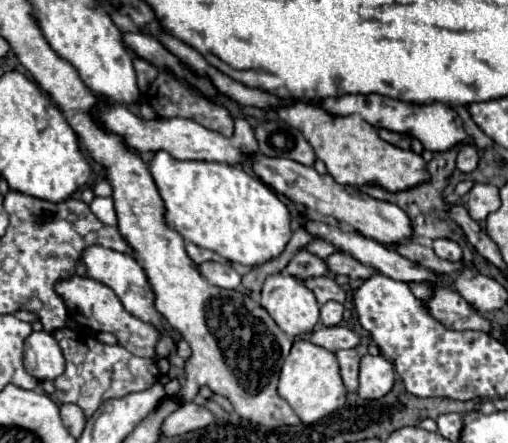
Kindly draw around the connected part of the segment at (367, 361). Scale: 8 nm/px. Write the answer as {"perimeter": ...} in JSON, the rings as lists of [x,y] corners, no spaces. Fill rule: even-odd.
{"perimeter":[[[363,356],[361,358],[361,372],[359,372],[359,388],[357,396],[365,400],[383,398],[395,382],[393,364],[385,356]]]}

